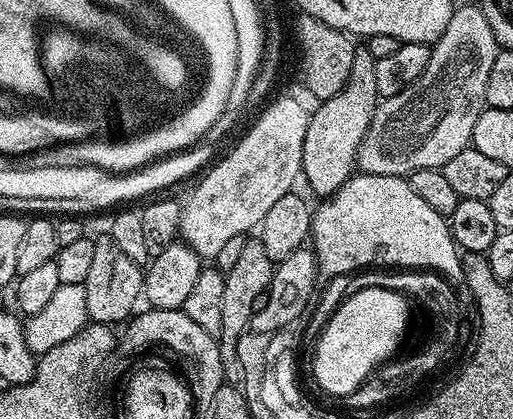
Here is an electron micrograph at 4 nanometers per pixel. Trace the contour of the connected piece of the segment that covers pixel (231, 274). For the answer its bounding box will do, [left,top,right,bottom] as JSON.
[219,238,275,385]

